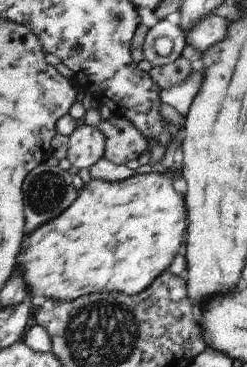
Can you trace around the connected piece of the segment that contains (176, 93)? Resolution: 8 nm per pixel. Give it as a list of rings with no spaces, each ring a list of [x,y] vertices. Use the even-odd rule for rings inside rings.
[[[193,63],[191,75],[181,83],[174,85],[172,88],[162,90],[162,100],[169,103],[185,116],[190,108],[193,98],[202,82],[203,63]]]

